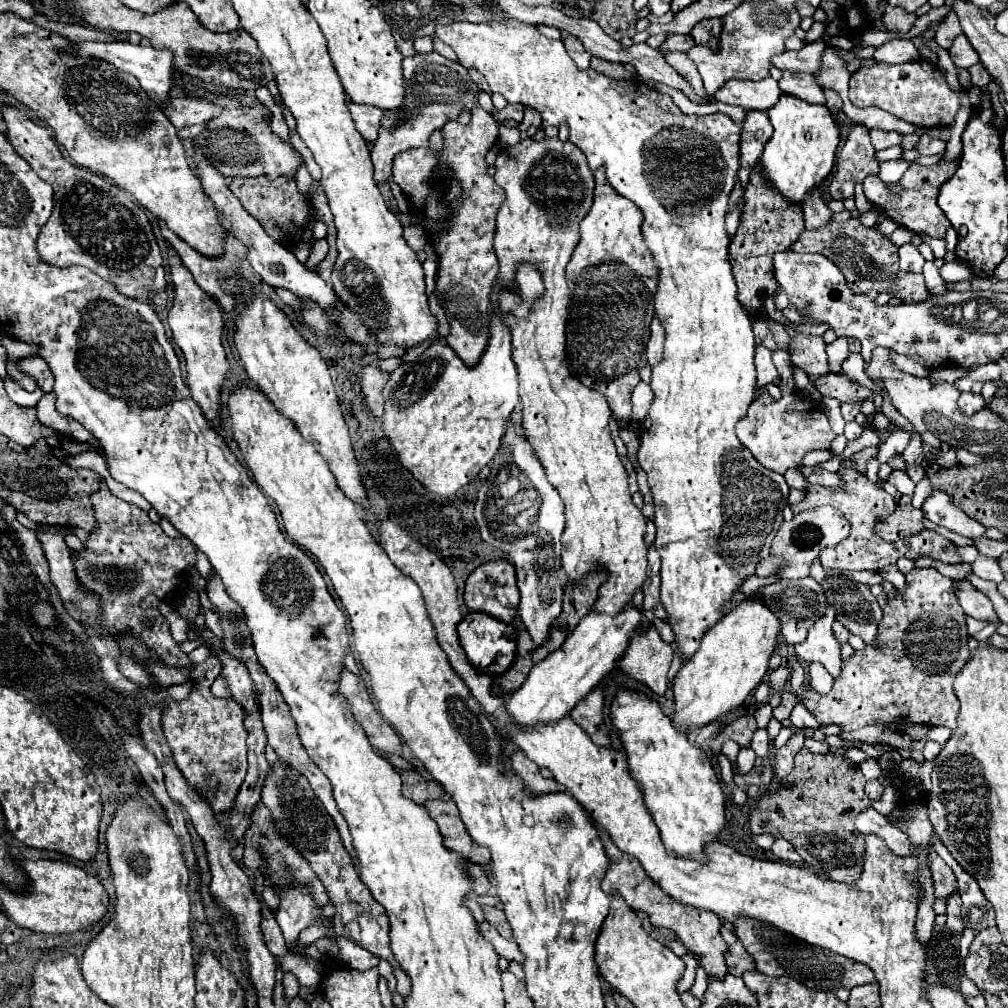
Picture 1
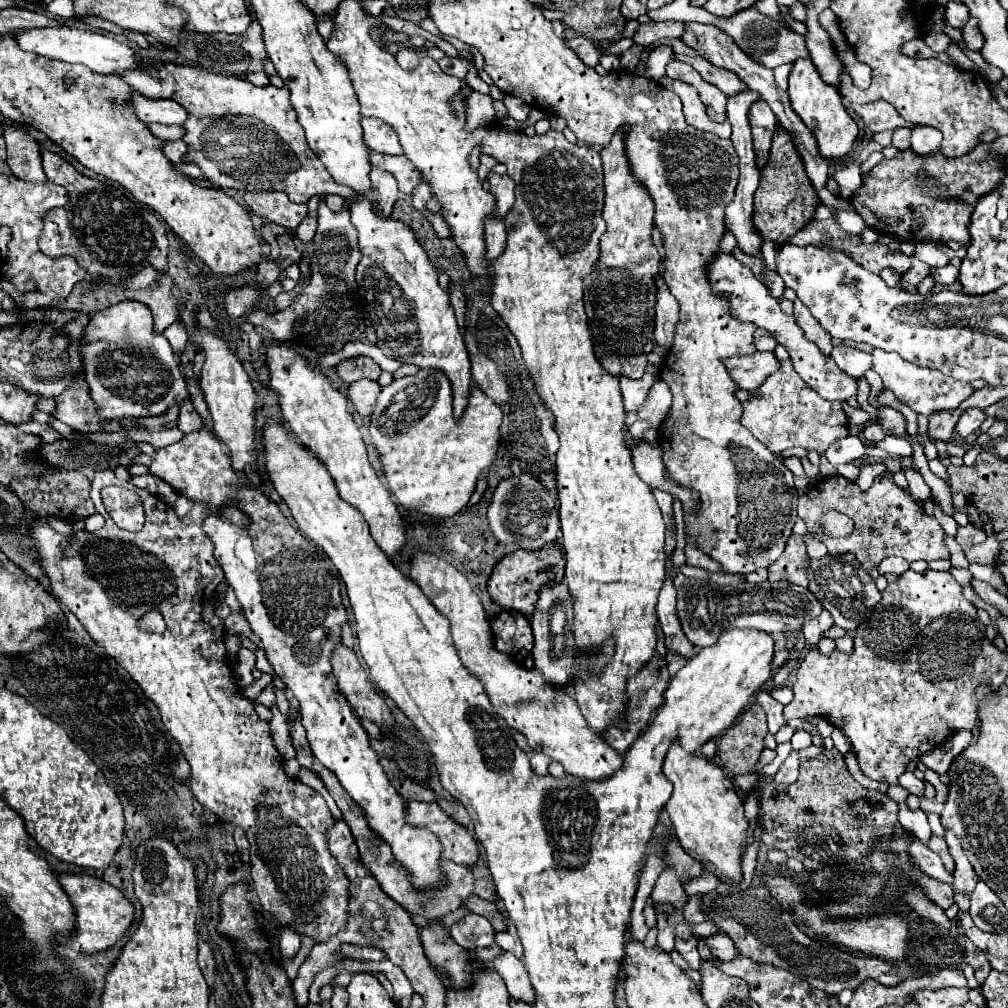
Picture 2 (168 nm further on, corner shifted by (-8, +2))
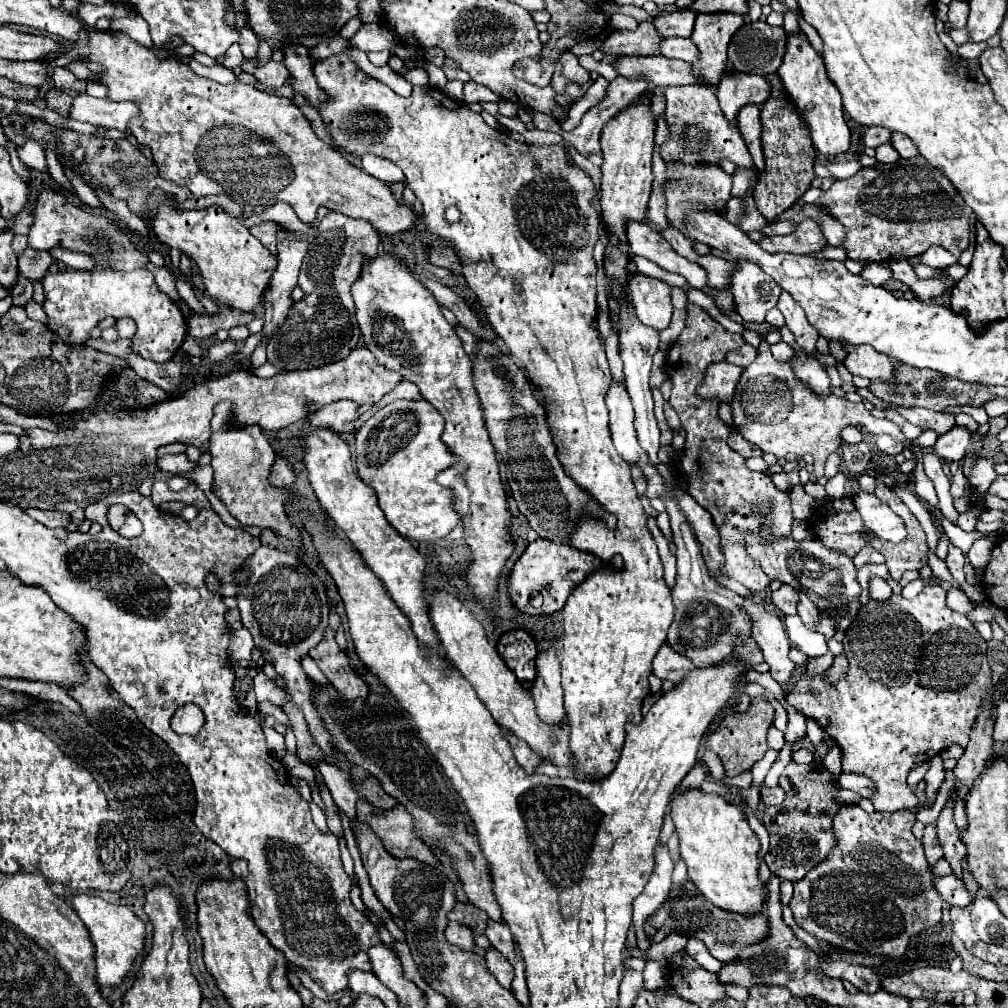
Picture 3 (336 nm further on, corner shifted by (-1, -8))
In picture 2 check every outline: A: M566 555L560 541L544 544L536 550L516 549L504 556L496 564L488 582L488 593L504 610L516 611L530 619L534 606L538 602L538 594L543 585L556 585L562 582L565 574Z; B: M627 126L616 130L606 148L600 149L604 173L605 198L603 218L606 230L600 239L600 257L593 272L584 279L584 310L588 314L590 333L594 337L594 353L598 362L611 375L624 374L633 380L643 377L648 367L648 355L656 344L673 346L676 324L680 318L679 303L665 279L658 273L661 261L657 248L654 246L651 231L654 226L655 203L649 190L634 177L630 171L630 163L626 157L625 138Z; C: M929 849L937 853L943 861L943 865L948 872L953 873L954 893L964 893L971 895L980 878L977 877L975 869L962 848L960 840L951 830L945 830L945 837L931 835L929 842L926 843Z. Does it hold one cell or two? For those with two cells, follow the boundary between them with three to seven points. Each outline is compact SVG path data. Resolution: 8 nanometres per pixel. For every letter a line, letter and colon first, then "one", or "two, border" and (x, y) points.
A: one
B: two, border (657, 272), (654, 275), (656, 292), (653, 327), (653, 339), (656, 342)
C: two, border (944, 838), (944, 842), (952, 857), (953, 872)

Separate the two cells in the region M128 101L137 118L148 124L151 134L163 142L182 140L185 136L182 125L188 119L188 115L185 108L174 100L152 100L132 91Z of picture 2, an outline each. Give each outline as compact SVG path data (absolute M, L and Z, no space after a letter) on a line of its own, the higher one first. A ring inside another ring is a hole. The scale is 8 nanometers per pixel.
M132 91L128 101L137 118L144 124L160 122L163 125L181 126L188 119L185 108L174 100L152 100Z
M149 123L147 125L151 134L155 135L155 137L159 137L163 142L165 140L182 140L183 136L185 136L185 129L181 126L172 125L172 124L160 124L158 123Z

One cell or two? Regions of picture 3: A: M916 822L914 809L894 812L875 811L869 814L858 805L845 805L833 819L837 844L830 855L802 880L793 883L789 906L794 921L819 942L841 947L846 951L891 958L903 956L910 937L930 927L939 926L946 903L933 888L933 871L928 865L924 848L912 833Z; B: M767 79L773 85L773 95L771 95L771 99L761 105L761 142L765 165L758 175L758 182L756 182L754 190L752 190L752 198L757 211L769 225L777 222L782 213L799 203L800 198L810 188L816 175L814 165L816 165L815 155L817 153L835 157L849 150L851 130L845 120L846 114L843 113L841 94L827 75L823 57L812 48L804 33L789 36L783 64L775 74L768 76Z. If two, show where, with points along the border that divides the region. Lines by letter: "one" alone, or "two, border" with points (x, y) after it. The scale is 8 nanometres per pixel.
A: one
B: two, border (776, 73), (782, 91), (798, 113), (817, 152)

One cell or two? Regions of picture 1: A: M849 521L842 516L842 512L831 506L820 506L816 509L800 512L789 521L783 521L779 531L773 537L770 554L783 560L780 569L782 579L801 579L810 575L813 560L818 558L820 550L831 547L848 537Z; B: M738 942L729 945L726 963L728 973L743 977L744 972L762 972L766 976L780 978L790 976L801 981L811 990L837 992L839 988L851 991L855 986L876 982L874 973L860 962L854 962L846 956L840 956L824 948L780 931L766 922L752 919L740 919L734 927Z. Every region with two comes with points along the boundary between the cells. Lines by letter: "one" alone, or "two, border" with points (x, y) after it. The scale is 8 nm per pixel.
A: one
B: two, border (739, 940), (753, 958), (756, 970)

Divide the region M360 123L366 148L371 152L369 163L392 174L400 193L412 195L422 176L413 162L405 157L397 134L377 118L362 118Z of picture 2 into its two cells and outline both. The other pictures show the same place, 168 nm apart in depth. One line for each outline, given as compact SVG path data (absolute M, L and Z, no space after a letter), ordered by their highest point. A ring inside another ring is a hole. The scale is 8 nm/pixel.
M362 118L363 139L371 153L388 156L404 155L397 134L391 126L377 118Z
M371 153L369 163L392 174L397 180L400 193L412 195L413 190L422 181L421 173L405 155L388 156Z

